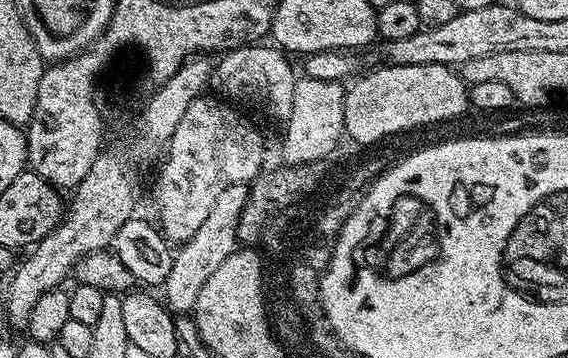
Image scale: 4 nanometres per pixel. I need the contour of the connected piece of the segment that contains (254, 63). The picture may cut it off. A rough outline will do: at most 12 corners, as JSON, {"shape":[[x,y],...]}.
{"shape":[[248,45],[214,64],[232,104],[293,113],[297,71],[278,46]]}

